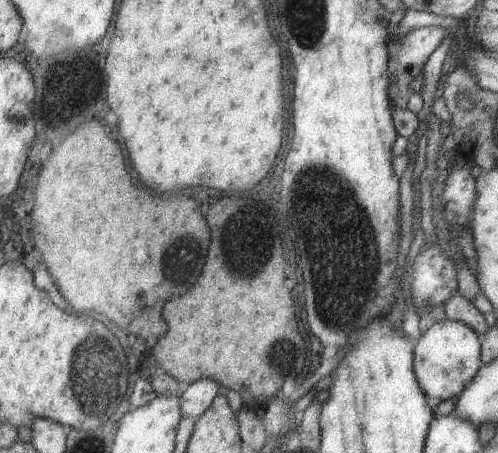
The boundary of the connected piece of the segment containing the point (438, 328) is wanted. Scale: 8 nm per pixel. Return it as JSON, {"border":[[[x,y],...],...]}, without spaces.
{"border":[[[450,319],[435,322],[421,334],[414,343],[412,358],[412,368],[421,391],[440,401],[457,397],[482,366],[478,335],[469,326]]]}

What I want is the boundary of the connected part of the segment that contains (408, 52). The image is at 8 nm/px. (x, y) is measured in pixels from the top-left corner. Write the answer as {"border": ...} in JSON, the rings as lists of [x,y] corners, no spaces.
{"border":[[[398,25],[393,30],[393,36],[395,37],[393,44],[397,52],[392,56],[388,56],[387,71],[390,81],[388,85],[388,98],[392,107],[392,122],[396,134],[407,138],[413,134],[413,131],[417,129],[419,124],[417,116],[407,109],[408,97],[412,94],[408,85],[413,77],[421,73],[421,68],[429,58],[429,55],[441,43],[447,35],[448,30],[439,26],[425,26],[424,28],[411,30],[405,36],[401,36],[397,41],[397,28]]]}

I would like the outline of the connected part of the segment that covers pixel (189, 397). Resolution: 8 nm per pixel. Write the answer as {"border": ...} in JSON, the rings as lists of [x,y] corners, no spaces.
{"border":[[[207,377],[188,384],[187,390],[179,394],[182,417],[197,419],[213,401],[220,386]]]}

